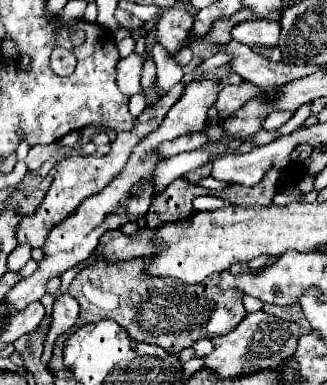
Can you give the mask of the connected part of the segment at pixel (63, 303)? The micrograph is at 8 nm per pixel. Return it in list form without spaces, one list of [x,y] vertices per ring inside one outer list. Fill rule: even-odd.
[[[55,276],[47,282],[47,294],[55,296],[55,304],[53,304],[53,312],[51,312],[51,326],[49,326],[49,332],[45,338],[45,350],[41,356],[45,366],[49,364],[55,340],[75,324],[77,314],[79,314],[77,300],[71,294],[61,290],[61,278],[59,276]]]

